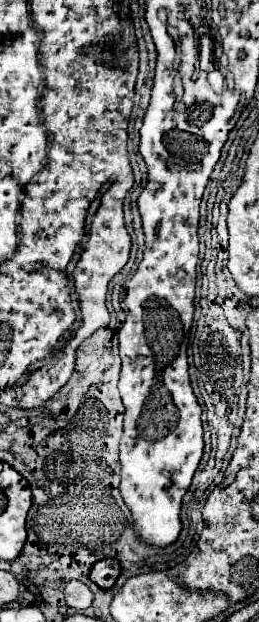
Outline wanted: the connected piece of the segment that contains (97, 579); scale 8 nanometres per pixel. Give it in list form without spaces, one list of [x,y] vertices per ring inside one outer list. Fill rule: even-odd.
[[[102,559],[102,561],[98,561],[98,563],[92,567],[90,579],[92,579],[98,587],[102,587],[102,589],[110,589],[110,587],[116,583],[120,571],[122,571],[122,569],[120,569],[118,559]]]

